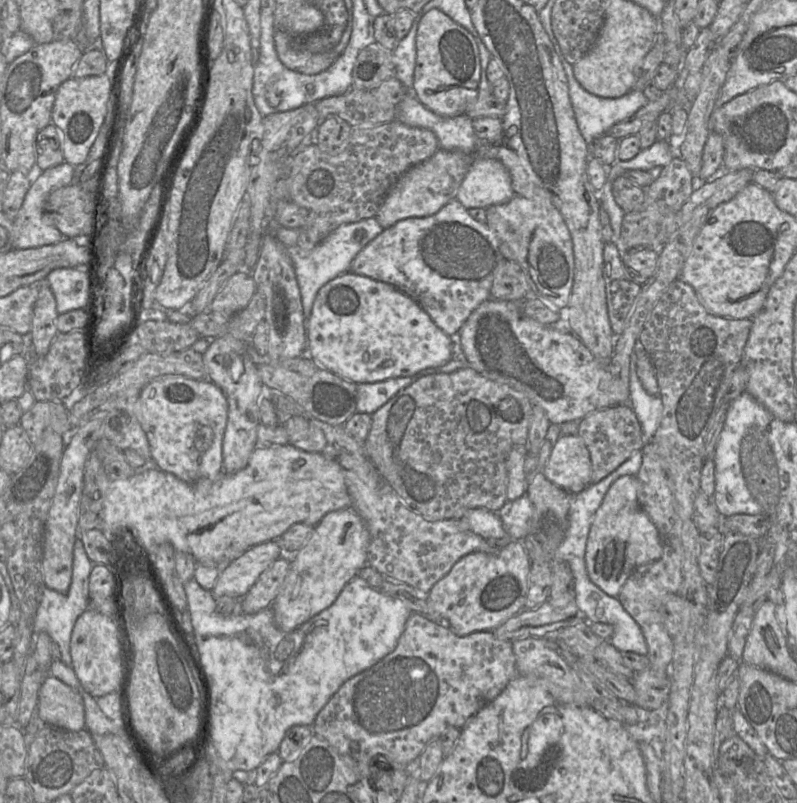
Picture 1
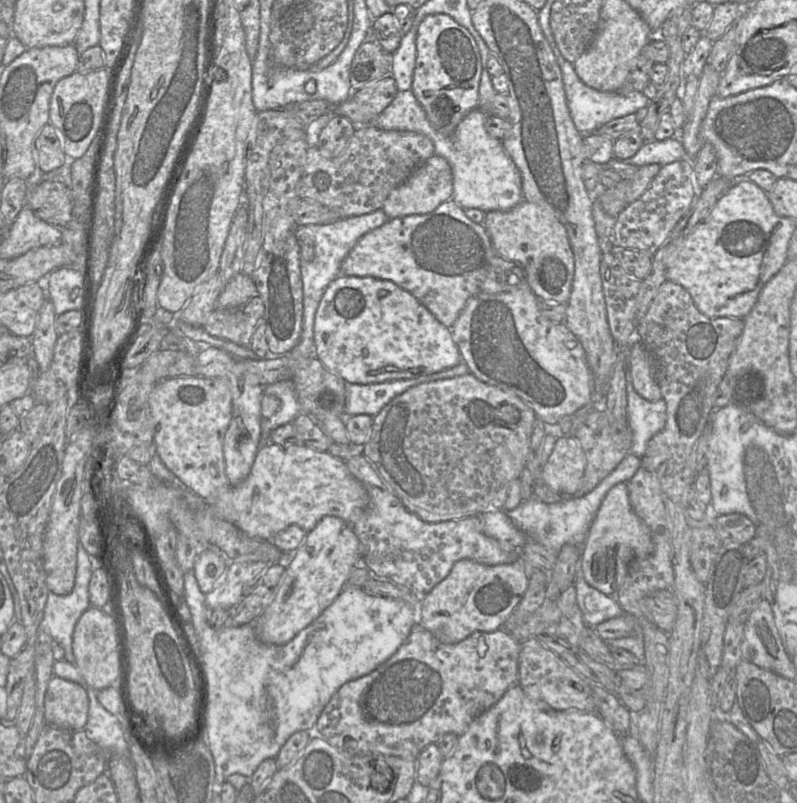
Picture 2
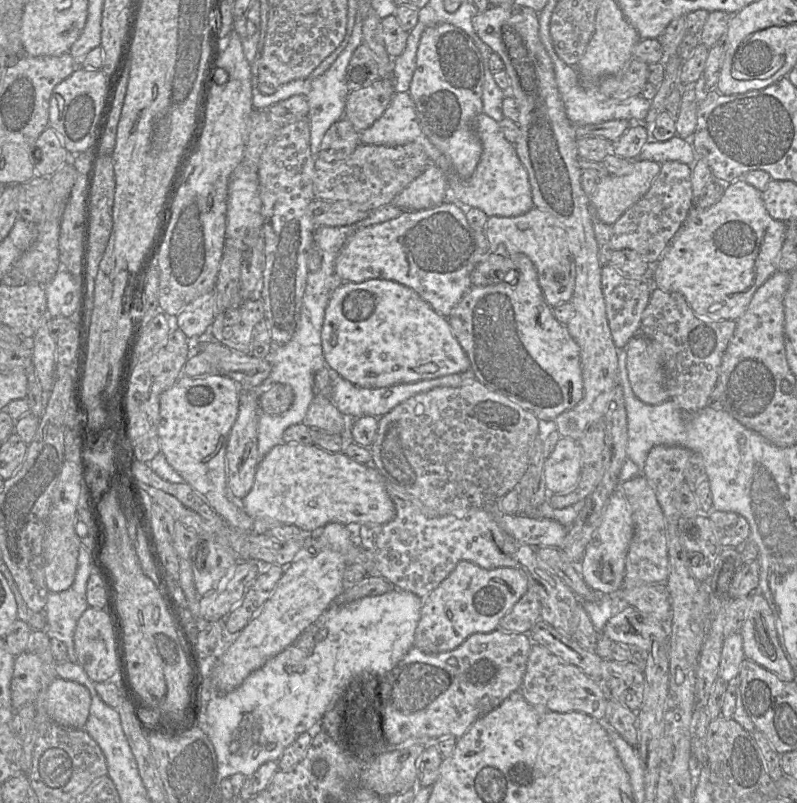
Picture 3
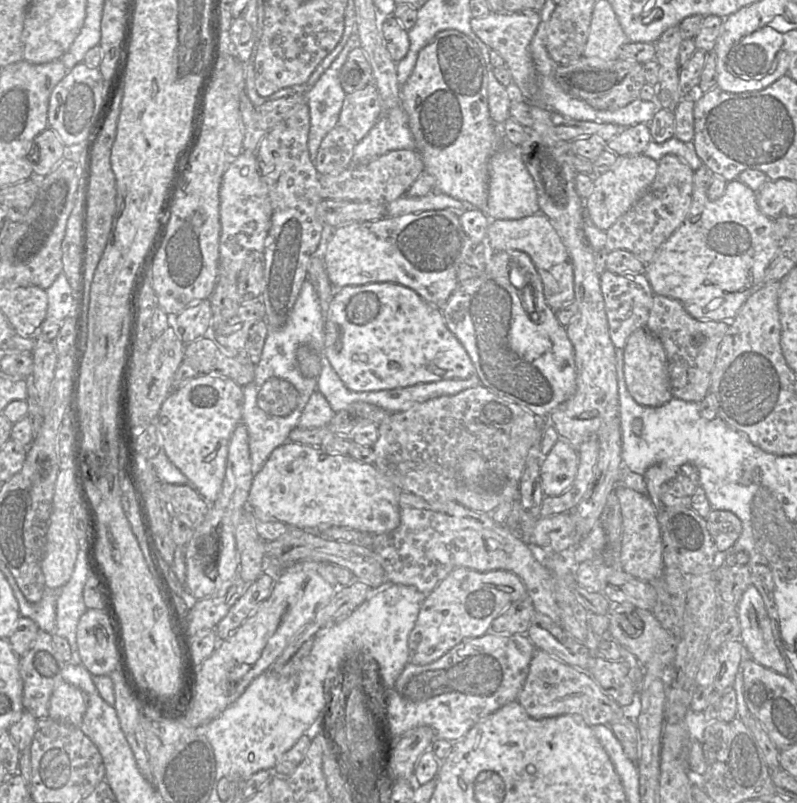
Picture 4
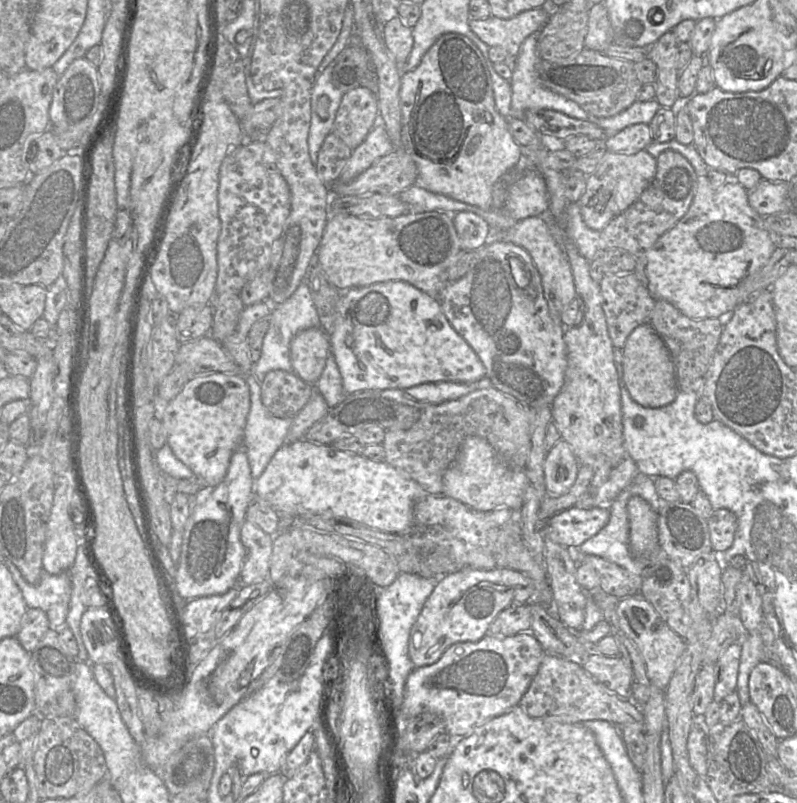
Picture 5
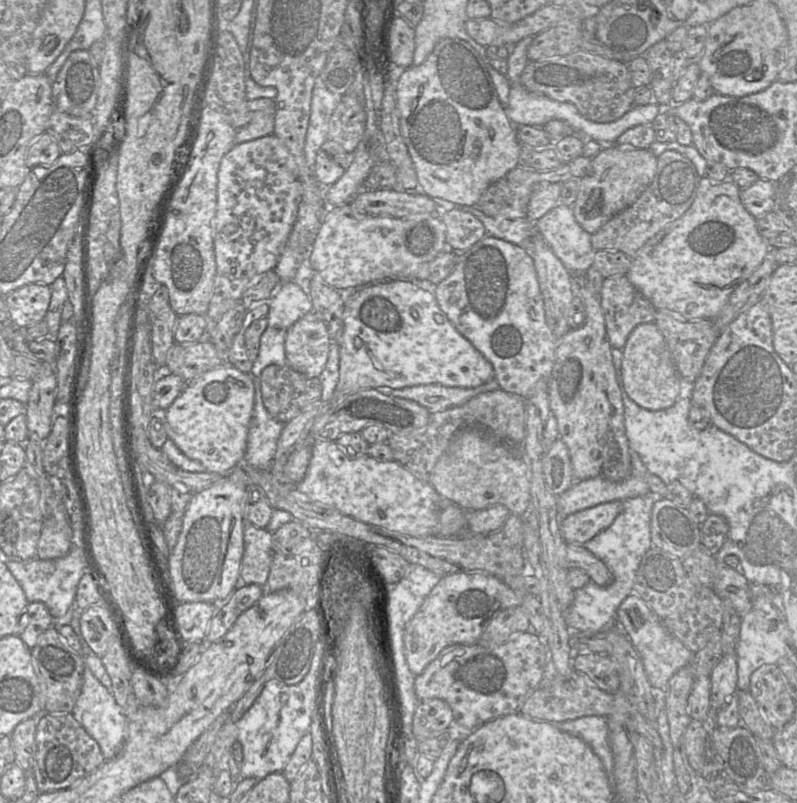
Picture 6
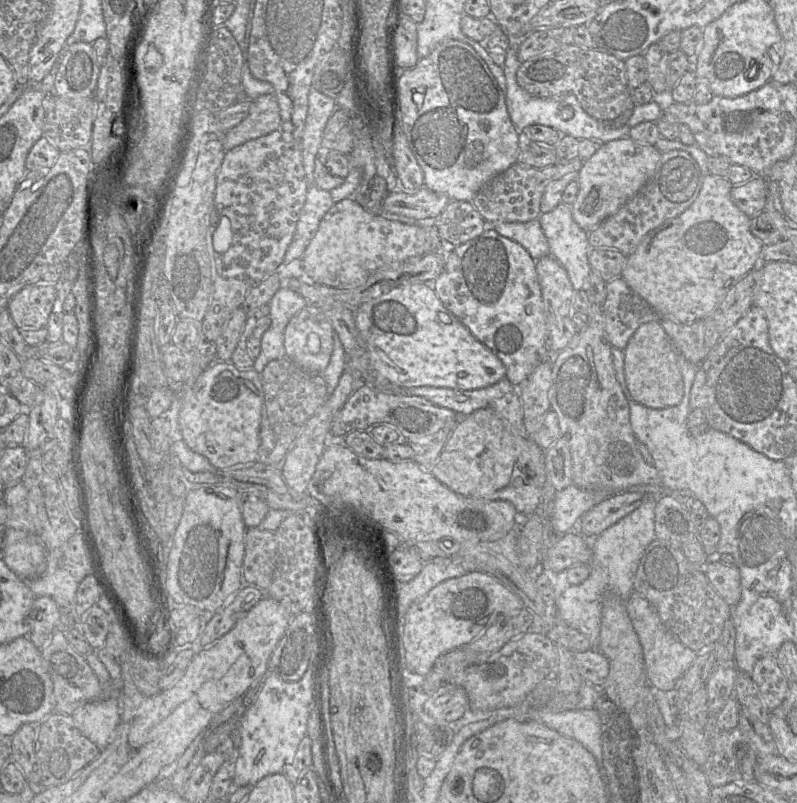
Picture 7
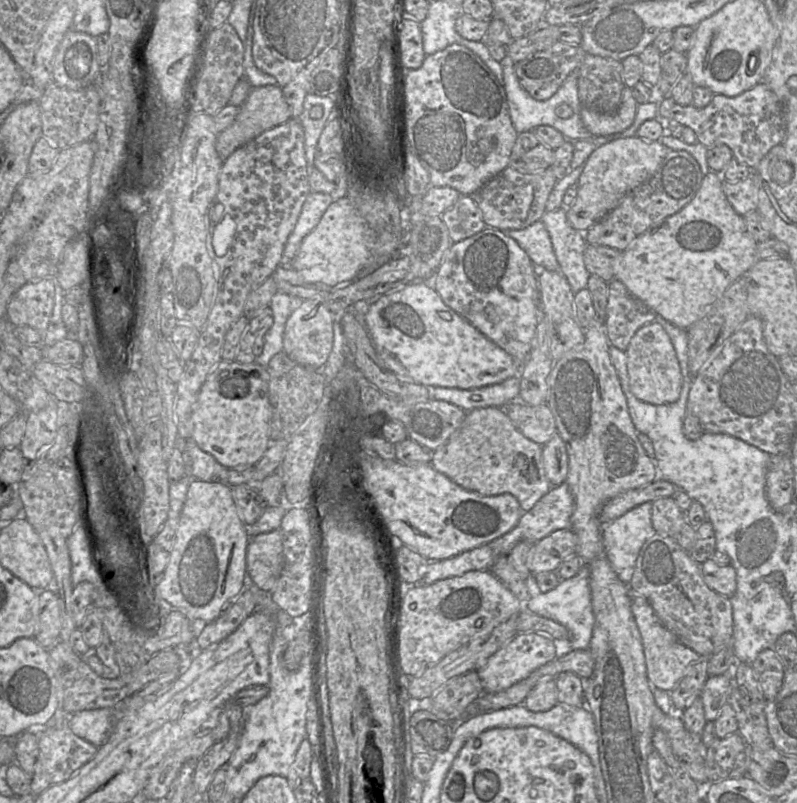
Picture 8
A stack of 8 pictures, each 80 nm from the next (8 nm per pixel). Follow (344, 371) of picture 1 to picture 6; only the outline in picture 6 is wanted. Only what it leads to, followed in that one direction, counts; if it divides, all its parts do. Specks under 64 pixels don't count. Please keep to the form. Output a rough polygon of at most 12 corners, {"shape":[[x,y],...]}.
{"shape":[[411,280],[345,301],[339,381],[288,455],[300,483],[335,408],[364,389],[475,388],[492,364]]}

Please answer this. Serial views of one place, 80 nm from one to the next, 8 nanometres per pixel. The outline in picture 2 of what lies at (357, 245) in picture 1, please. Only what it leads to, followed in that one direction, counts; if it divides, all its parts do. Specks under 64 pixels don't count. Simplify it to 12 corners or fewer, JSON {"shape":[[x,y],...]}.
{"shape":[[383,209],[297,226],[315,257],[301,260],[303,326],[292,357],[316,357],[315,314],[357,242],[389,218]]}

